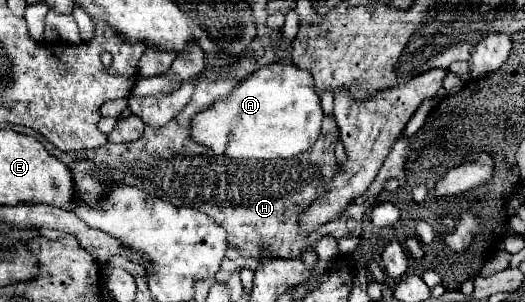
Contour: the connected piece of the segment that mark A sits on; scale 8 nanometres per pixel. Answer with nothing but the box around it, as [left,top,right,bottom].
[193,63,321,159]

